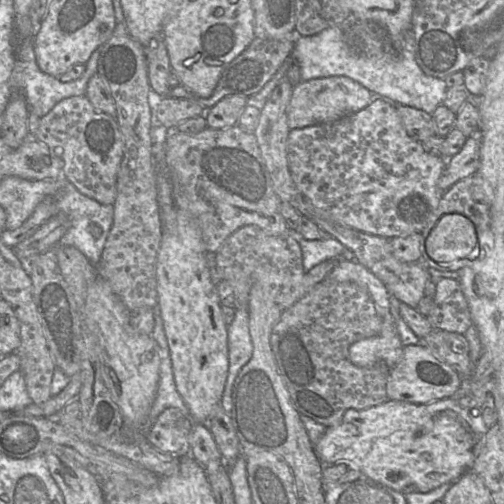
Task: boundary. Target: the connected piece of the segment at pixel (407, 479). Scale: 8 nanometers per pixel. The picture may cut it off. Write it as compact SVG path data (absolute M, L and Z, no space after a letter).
M453 398L427 404L386 400L367 409L347 410L341 423L326 428L313 449L324 465L350 461L361 473L381 485L403 494L426 493L472 471L484 438L485 435L472 429L467 410Z

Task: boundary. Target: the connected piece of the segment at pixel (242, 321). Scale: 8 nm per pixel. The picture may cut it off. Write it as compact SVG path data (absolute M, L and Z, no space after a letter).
M235 309L234 319L227 328L227 349L229 368L223 396L220 401L220 407L225 412L228 412L231 407L233 383L240 369L251 359L253 354L247 309Z

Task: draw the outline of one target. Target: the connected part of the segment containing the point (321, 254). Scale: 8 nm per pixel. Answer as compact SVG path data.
M328 236L322 240L306 240L298 237L305 271L327 260L340 260L346 249L337 239Z

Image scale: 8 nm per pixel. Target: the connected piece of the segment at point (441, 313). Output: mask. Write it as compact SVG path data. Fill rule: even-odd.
M440 279L435 285L433 306L427 316L433 330L464 334L473 323L460 283L454 279Z

